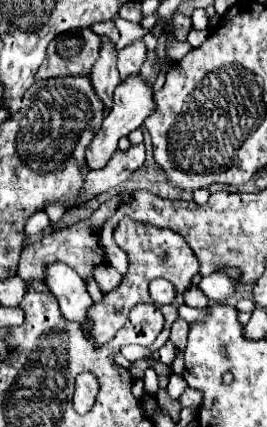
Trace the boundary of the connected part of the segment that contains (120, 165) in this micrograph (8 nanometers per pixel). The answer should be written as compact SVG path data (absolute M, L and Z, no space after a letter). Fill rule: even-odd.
M137 144L129 148L127 152L119 152L109 160L109 164L103 170L89 172L83 180L83 190L79 192L79 198L75 202L89 202L93 196L103 194L105 190L111 190L125 182L141 164L145 162L145 146Z

